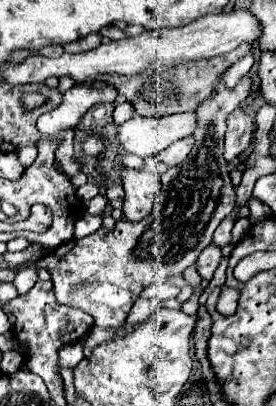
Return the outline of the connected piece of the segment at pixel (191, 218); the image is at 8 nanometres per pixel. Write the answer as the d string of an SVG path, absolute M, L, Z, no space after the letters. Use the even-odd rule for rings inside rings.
M247 74L233 90L225 88L219 78L215 84L217 94L195 112L199 120L193 134L197 140L195 148L189 152L187 160L171 166L161 176L161 192L151 216L137 224L119 220L111 230L101 226L97 232L79 240L69 240L53 248L39 262L29 264L45 268L51 274L59 304L91 314L97 326L115 328L125 322L133 302L151 282L165 282L171 276L181 276L183 270L195 262L197 254L211 242L215 228L235 208L235 186L231 184L229 168L223 158L223 134L227 128L227 114L243 104L249 86L251 78ZM85 280L89 284L79 290L79 284Z

